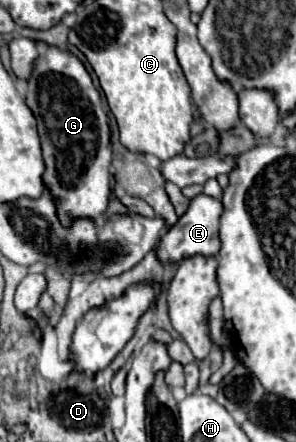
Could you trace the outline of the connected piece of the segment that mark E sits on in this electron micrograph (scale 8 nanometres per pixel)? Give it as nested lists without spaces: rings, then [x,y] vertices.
[[[199,194],[191,200],[187,212],[179,218],[179,222],[167,230],[157,242],[157,256],[163,262],[179,262],[189,256],[217,256],[221,242],[219,242],[219,218],[221,218],[223,206],[217,198],[211,198],[207,194]]]

